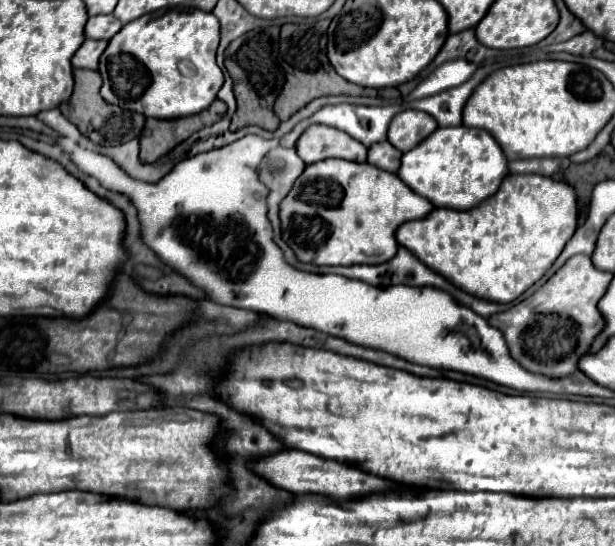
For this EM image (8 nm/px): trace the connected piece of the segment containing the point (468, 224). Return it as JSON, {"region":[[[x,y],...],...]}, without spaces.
{"region":[[[507,175],[499,191],[469,211],[433,209],[427,217],[403,223],[395,237],[421,263],[443,275],[465,293],[495,303],[511,303],[539,281],[553,261],[561,255],[565,243],[577,227],[577,197],[571,185],[543,175]]]}

